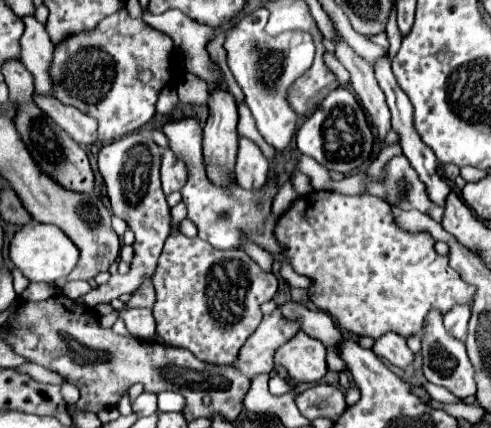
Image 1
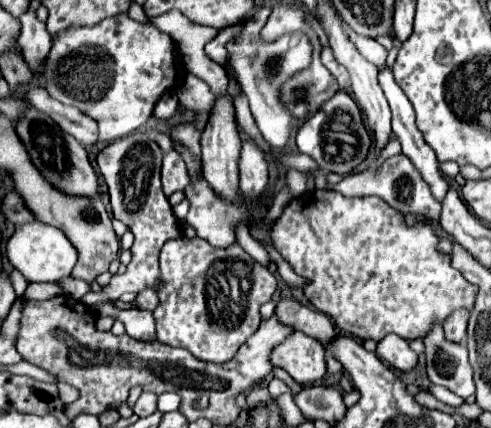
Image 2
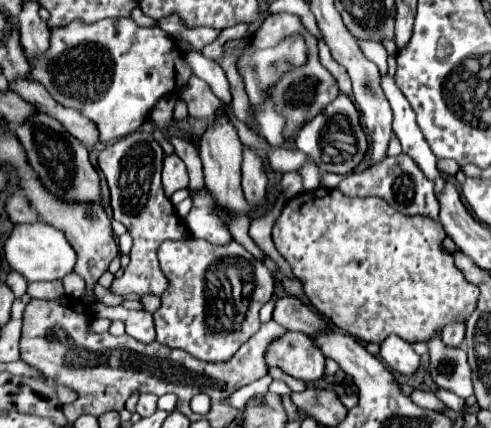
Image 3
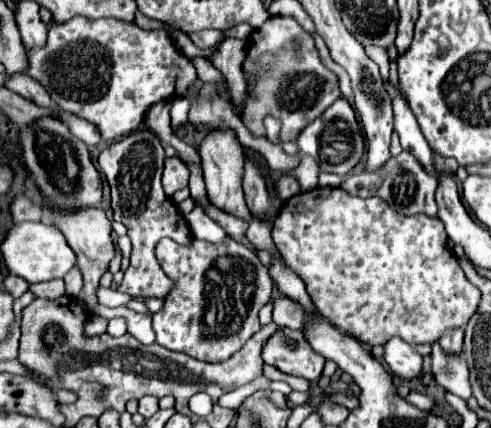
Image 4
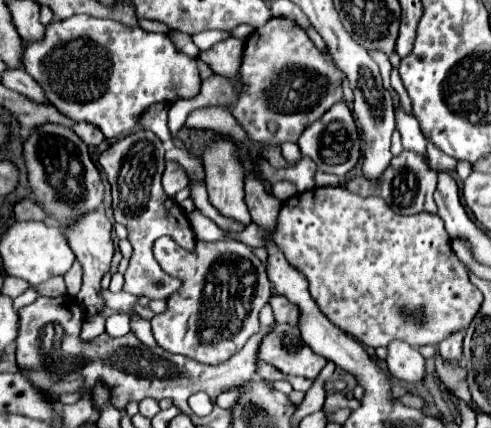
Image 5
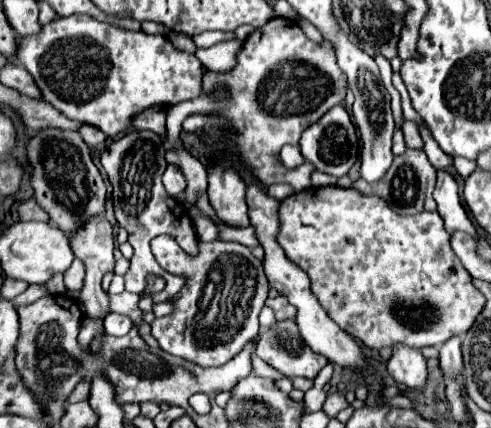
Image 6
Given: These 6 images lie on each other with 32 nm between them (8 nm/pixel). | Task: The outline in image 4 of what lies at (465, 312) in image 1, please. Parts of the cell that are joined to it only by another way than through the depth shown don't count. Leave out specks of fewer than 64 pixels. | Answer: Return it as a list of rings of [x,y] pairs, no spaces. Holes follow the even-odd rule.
[[[450,328],[448,332],[444,332],[440,344],[446,352],[460,352],[462,340],[464,340],[464,330],[462,328]]]

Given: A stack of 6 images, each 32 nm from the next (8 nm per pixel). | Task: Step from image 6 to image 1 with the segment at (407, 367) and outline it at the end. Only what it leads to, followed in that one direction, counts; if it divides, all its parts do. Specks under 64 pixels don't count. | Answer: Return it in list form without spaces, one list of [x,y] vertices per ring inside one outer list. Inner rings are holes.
[[[386,332],[386,336],[376,338],[372,352],[378,358],[384,358],[400,368],[412,364],[412,360],[414,360],[414,352],[406,346],[406,340],[396,332]]]

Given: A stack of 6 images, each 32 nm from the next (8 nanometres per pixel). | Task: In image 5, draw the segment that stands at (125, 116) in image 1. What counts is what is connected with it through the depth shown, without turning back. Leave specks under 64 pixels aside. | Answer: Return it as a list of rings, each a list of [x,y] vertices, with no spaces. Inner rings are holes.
[[[84,14],[50,22],[46,26],[44,40],[26,44],[22,58],[26,72],[44,88],[52,106],[72,120],[84,120],[98,126],[106,140],[130,134],[144,110],[148,110],[152,104],[194,98],[200,90],[196,60],[184,52],[178,52],[168,34],[144,32],[138,26],[128,28],[116,20],[98,20]]]

